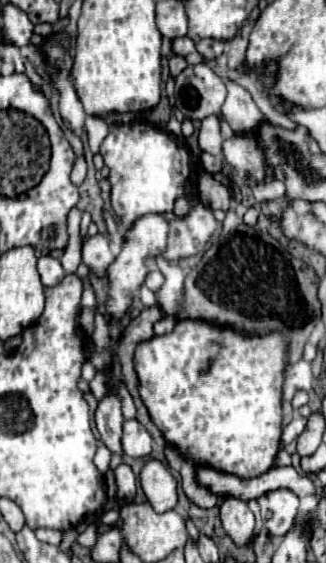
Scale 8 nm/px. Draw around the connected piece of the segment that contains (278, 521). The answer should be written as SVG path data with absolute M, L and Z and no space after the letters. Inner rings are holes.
M279 488L279 490L267 492L265 496L259 496L257 502L261 508L261 518L263 518L269 534L285 536L297 516L299 498L291 490Z

